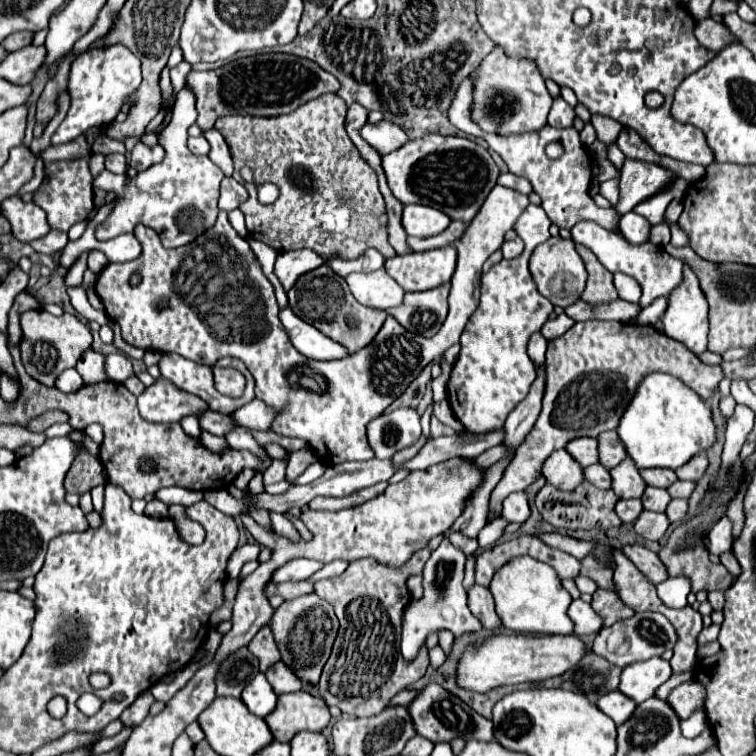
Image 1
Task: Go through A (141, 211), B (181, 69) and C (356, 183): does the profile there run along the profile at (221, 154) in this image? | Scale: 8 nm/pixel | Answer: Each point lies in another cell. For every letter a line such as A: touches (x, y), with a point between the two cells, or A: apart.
A: touches (216, 165)
B: apart
C: touches (228, 147)

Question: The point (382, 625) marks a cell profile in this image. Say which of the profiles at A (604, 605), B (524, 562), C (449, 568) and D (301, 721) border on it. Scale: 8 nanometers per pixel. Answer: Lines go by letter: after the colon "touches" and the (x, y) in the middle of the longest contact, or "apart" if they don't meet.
A: apart
B: apart
C: touches (399, 638)
D: touches (324, 701)

